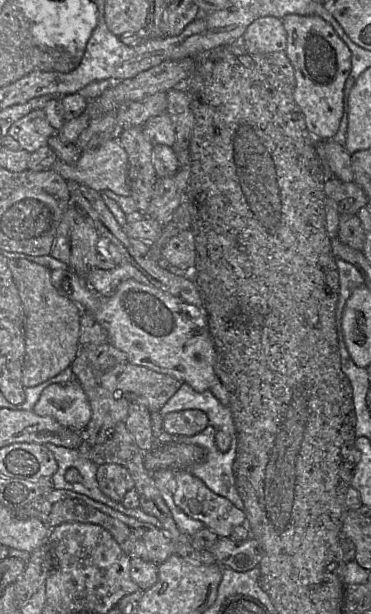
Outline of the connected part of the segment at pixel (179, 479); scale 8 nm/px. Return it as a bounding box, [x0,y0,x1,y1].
[173,471,246,538]

